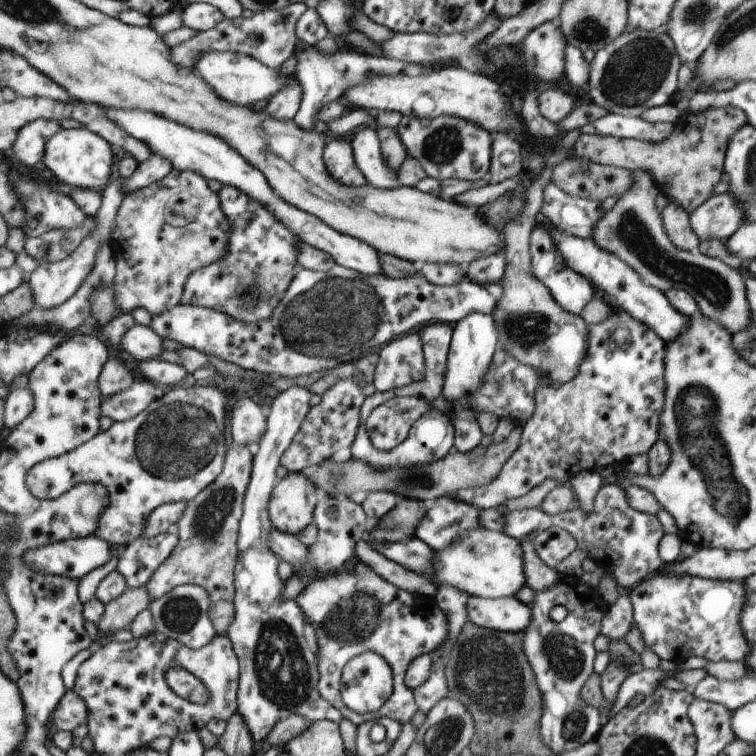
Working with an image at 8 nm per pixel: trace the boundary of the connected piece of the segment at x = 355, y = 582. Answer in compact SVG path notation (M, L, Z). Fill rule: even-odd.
M357 563L355 571L351 574L337 574L337 576L320 577L317 580L311 581L305 588L302 588L298 595L294 598L297 603L297 608L301 609L304 622L307 622L312 628L316 639L317 652L316 659L318 664L318 676L320 677L317 683L317 689L320 696L333 705L341 712L341 716L345 720L349 720L354 726L359 726L367 722L367 720L377 720L381 717L387 717L391 720L396 720L400 725L404 722L409 722L415 708L416 700L411 698L411 692L405 688L403 684L403 672L407 668L407 664L411 662L413 656L417 654L425 654L433 648L437 648L441 644L443 638L447 638L447 618L444 613L433 604L432 598L413 596L400 588L395 588L389 581L375 574L372 569L363 563ZM362 652L374 652L380 654L392 669L392 695L384 702L381 708L373 712L365 714L357 714L349 710L340 698L340 676L343 666L347 664L354 656Z

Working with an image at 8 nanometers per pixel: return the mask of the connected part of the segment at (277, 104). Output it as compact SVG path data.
M295 74L285 77L285 84L279 88L262 108L275 120L292 120L300 110L302 89Z

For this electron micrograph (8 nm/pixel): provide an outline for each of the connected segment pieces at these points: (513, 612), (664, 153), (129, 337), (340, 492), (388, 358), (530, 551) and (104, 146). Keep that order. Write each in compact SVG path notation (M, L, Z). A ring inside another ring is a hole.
M468 597L467 621L481 628L523 634L529 626L530 607L515 597L486 599Z
M728 106L689 114L689 122L697 122L697 128L688 128L686 131L680 122L663 142L658 143L607 135L579 134L572 145L573 155L600 165L632 172L649 172L664 199L676 203L687 214L691 214L713 195L713 186L719 182L723 172L724 152L729 139L739 128L745 126L747 114L741 112L741 109Z
M136 323L125 336L121 346L125 348L136 361L156 359L163 349L163 338L159 336L150 326Z
M523 422L515 424L513 430L501 442L491 442L487 448L475 447L472 451L464 453L451 450L443 459L436 460L435 463L379 470L353 458L347 462L333 462L327 459L318 464L317 470L309 474L308 478L316 485L321 495L348 498L358 505L364 502L368 492L381 490L393 492L398 498L413 498L413 500L430 503L443 496L453 496L459 491L473 490L491 484L507 462L508 456L511 456L519 446L523 424Z
M409 333L409 336L397 337L392 343L385 344L385 348L378 350L379 360L375 366L372 384L376 391L388 391L402 386L409 386L412 382L419 382L423 378L425 364L420 347L418 333Z
M529 540L521 541L524 548L524 568L527 574L527 583L531 590L543 592L553 588L561 580L561 575L544 563L537 556L535 546Z
M80 126L76 129L63 129L47 142L44 165L57 180L75 188L105 189L111 179L116 176L116 149L103 140L99 134L93 134L91 129Z

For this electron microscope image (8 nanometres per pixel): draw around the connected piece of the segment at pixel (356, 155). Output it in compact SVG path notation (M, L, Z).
M363 128L357 131L352 140L353 160L364 174L369 186L390 189L397 185L397 173L389 168L380 148L380 140L376 130Z

